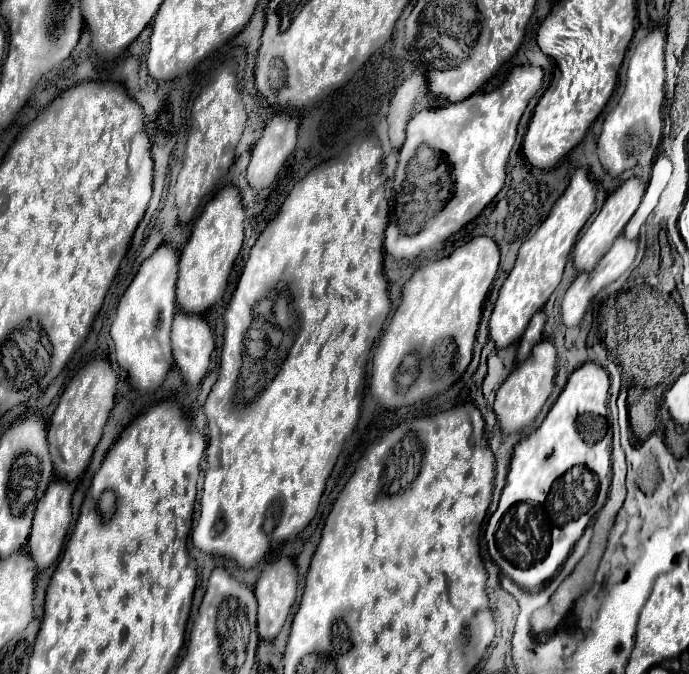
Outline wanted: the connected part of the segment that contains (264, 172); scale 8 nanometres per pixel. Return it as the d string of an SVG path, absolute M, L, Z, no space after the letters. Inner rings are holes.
M291 112L275 114L267 122L263 136L251 150L251 162L247 168L247 180L251 188L263 190L277 178L277 172L285 164L287 156L295 150L297 128L299 116Z

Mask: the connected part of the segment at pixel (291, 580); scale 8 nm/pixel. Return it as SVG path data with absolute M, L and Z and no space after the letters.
M279 558L265 564L259 580L255 584L257 610L257 630L263 640L273 640L295 602L297 596L297 568L291 558Z

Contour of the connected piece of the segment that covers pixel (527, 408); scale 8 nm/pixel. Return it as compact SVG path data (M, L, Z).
M541 340L531 356L517 364L517 368L507 376L507 380L499 386L497 390L497 400L495 400L495 414L497 414L497 422L501 426L501 430L505 432L517 432L525 426L529 426L535 416L541 412L545 400L551 396L553 392L553 380L557 374L557 348L551 340Z

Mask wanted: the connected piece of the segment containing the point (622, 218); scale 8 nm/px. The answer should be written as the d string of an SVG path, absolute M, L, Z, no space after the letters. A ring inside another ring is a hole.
M629 178L605 200L601 212L597 214L593 224L587 228L587 232L579 238L579 242L573 248L573 262L575 262L577 272L591 272L597 266L597 262L607 254L607 250L611 248L613 240L623 232L625 224L635 214L635 210L639 208L643 192L645 192L645 184L639 178Z

